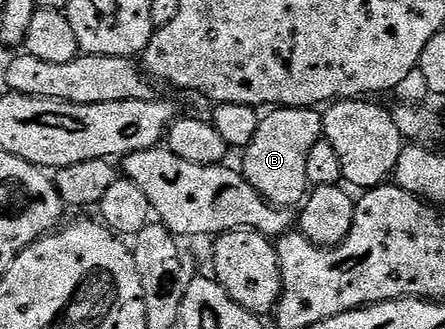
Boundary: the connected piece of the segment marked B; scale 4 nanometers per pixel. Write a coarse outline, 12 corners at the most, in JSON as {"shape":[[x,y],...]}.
{"shape":[[269,108],[243,177],[269,205],[299,206],[319,108]]}

